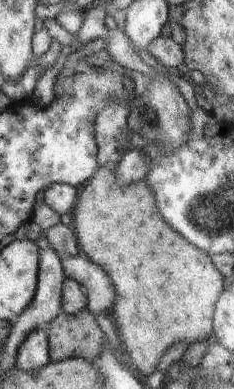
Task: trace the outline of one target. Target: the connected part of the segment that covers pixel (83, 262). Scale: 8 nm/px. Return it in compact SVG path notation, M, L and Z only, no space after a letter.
M81 253L76 256L63 256L60 261L64 276L81 283L87 289L89 311L107 316L105 309L113 305L115 293L113 293L113 287L109 285L109 279L101 271L101 267L81 257Z

